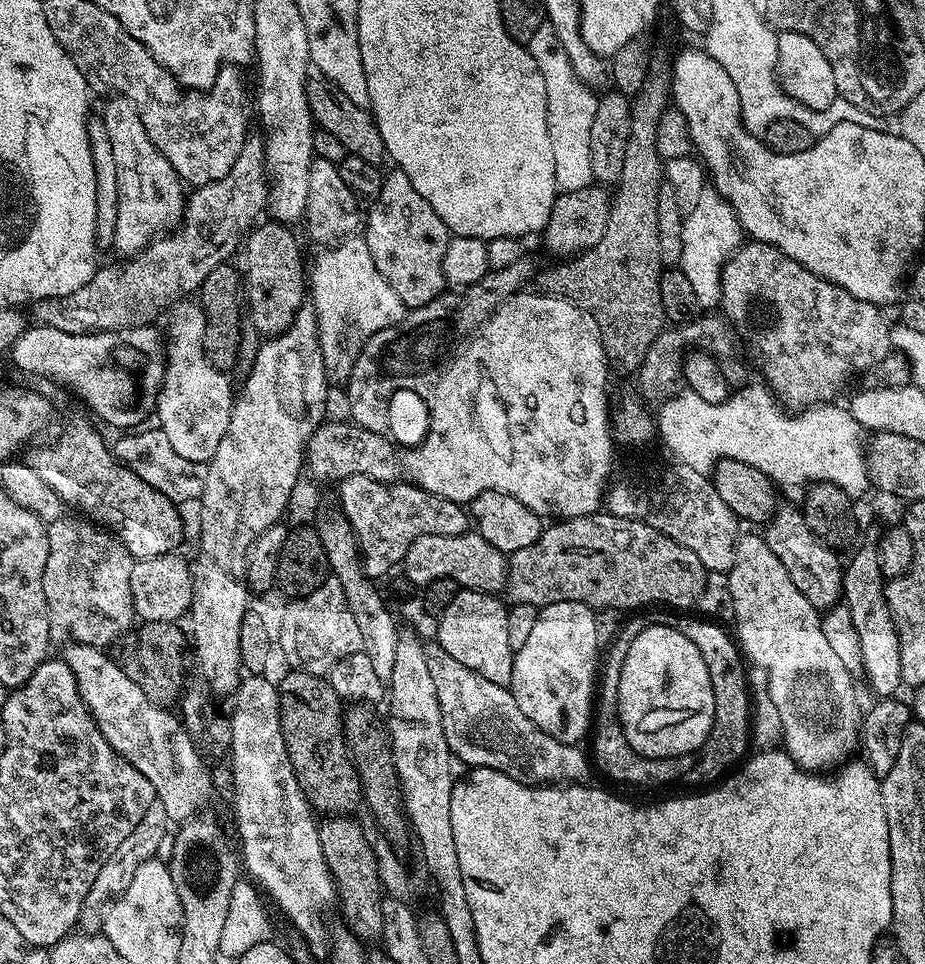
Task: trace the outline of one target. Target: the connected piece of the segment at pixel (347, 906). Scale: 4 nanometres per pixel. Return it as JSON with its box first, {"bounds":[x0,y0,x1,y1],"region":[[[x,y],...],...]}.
{"bounds":[318,817,386,942],"region":[[[329,817],[319,821],[318,842],[326,858],[326,866],[336,886],[335,903],[340,904],[340,916],[361,942],[380,940],[382,934],[382,900],[386,892],[380,883],[380,869],[376,867],[376,848],[364,837],[355,819]]]}

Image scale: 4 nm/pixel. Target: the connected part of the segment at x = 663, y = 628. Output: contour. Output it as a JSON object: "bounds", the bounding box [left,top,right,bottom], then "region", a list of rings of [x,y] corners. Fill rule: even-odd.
{"bounds":[616,623,714,758],"region":[[[649,623],[626,650],[618,678],[616,714],[626,734],[626,742],[646,758],[684,758],[699,753],[714,722],[714,686],[710,670],[706,670],[706,662],[702,660],[702,654],[698,654],[698,646],[694,646],[694,642],[671,623]]]}

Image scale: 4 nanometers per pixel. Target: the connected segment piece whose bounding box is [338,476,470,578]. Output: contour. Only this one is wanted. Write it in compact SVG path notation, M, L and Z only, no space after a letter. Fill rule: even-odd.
M351 476L339 481L340 508L343 519L348 521L349 526L356 532L356 543L359 549L360 565L364 573L370 578L384 576L392 567L399 565L404 559L406 550L418 538L430 534L442 534L443 536L457 536L469 531L470 516L461 505L450 502L438 494L430 494L425 488L417 488L411 482L404 484L388 484L384 480L375 480L369 476Z

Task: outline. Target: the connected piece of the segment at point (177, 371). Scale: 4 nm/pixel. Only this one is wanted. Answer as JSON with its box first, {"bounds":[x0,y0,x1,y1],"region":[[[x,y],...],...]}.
{"bounds":[155,310,234,463],"region":[[[193,310],[172,328],[172,336],[167,339],[166,365],[164,367],[164,387],[156,399],[155,419],[158,427],[165,432],[174,450],[183,458],[205,463],[212,459],[218,442],[230,426],[230,414],[234,399],[234,384],[225,373],[216,369],[204,357],[202,334],[204,333],[204,313]]]}

